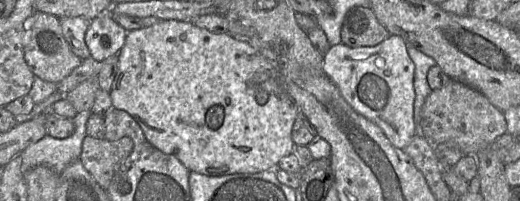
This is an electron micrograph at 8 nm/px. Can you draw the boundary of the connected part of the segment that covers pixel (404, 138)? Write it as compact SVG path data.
M390 35L372 47L351 48L342 43L331 46L324 55L323 70L348 104L379 126L395 147L404 149L416 135L413 117L415 65L400 36Z

